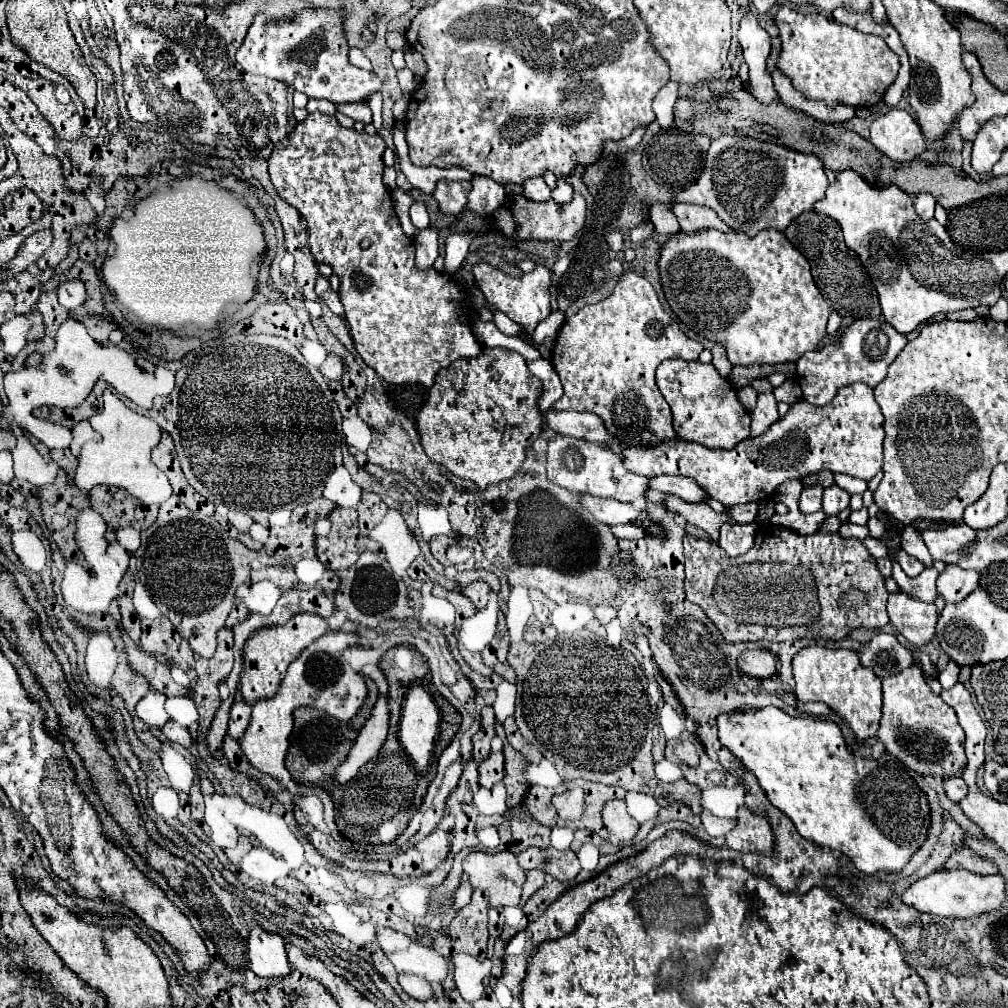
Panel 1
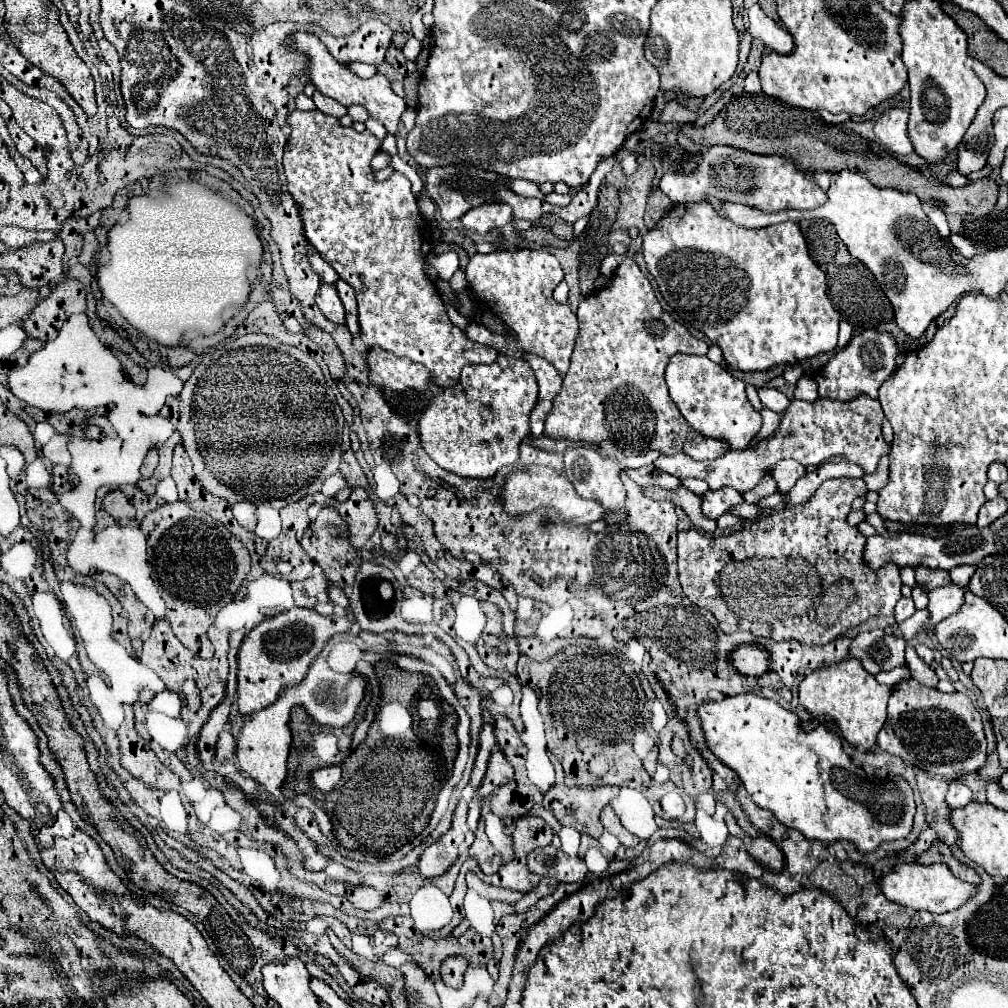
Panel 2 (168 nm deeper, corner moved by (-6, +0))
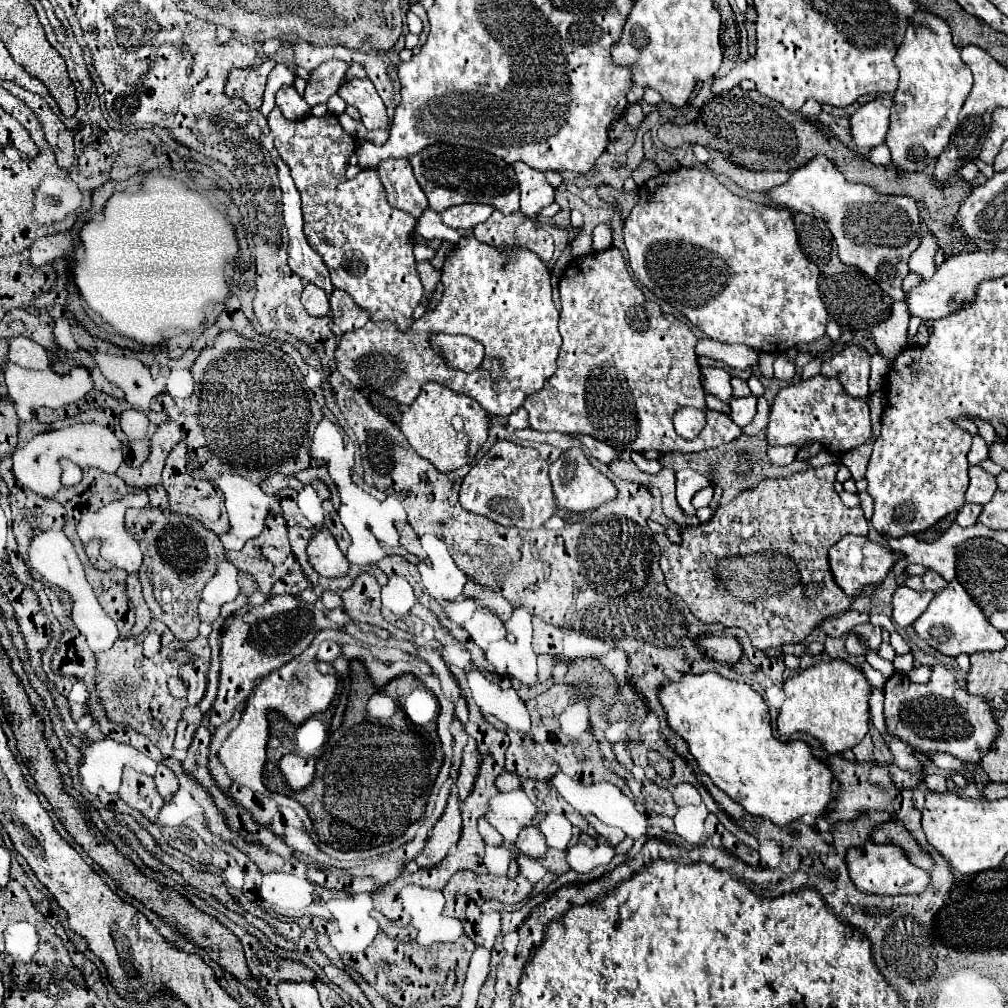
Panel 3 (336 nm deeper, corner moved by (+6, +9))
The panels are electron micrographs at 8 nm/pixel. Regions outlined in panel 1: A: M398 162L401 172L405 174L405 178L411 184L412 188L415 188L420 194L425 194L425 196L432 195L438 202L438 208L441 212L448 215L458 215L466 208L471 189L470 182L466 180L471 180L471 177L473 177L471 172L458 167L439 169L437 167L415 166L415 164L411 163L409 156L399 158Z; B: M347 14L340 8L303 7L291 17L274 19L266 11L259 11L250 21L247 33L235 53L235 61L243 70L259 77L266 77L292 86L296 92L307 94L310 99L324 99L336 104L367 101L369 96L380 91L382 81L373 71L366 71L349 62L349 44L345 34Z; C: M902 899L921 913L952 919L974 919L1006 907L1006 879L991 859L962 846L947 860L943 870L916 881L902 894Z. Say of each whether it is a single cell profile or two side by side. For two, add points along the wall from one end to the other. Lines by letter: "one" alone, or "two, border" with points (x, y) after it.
A: two, border (465, 181), (463, 179), (442, 178), (434, 186), (432, 194)
B: one
C: two, border (944, 869), (964, 868), (982, 875), (998, 873)

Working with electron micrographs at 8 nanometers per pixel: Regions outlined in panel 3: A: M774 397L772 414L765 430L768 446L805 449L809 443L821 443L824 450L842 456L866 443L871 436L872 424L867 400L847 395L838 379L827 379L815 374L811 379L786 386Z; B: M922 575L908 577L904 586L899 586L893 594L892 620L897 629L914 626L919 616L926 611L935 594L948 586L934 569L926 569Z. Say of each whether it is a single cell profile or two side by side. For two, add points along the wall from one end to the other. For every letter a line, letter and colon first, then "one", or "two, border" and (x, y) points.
A: one
B: two, border (904, 586), (920, 591), (932, 590), (936, 593)

